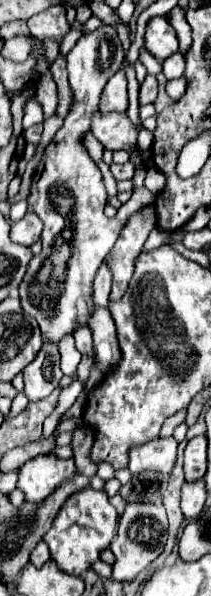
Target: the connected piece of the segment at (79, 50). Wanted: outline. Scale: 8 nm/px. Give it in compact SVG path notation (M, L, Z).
M100 26L82 34L76 46L68 52L66 64L70 74L70 86L74 92L74 106L58 130L54 140L44 150L44 156L32 176L32 188L28 196L28 210L36 212L44 222L42 252L32 256L26 276L20 284L20 302L26 314L36 318L44 340L60 342L66 334L74 332L80 324L86 324L94 312L92 280L102 266L106 254L114 246L122 226L142 206L152 204L152 192L142 186L136 188L128 204L120 206L114 218L104 216L108 200L104 180L94 160L88 156L82 136L90 130L92 112L98 110L104 82L122 68L122 44L112 26Z

